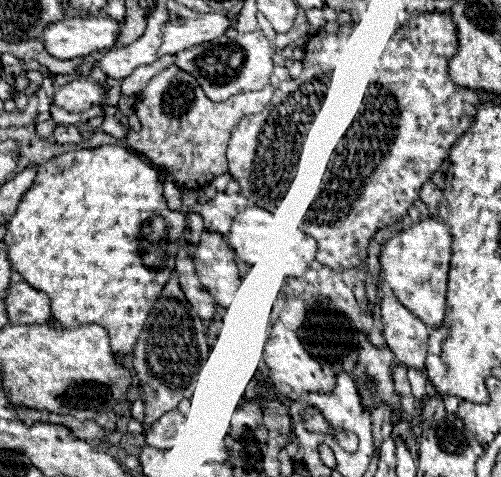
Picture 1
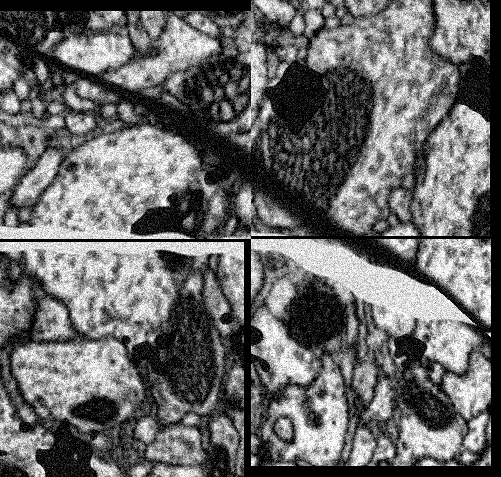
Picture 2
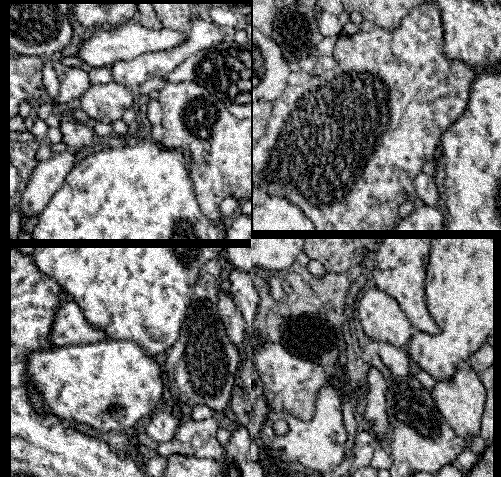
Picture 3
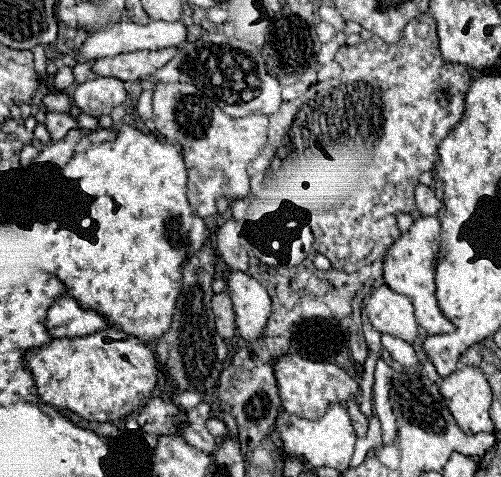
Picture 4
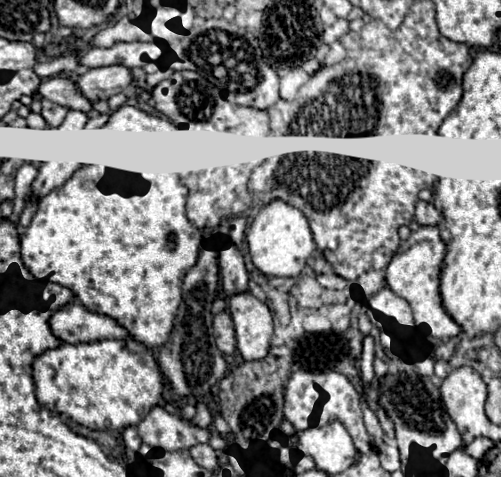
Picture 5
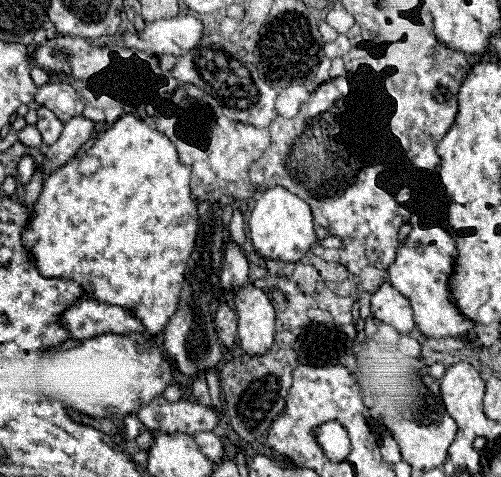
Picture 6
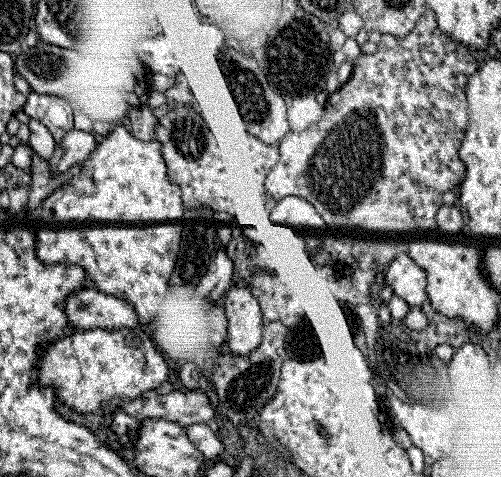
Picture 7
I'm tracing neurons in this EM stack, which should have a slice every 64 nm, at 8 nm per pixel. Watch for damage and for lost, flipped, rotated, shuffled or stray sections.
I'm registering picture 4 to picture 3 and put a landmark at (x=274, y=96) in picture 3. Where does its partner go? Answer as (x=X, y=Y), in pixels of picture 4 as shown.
(x=272, y=105)

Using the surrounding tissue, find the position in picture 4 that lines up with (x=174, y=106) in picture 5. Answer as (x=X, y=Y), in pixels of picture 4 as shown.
(x=173, y=122)

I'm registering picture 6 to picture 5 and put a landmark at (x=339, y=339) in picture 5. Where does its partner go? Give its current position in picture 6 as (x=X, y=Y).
(x=340, y=330)

